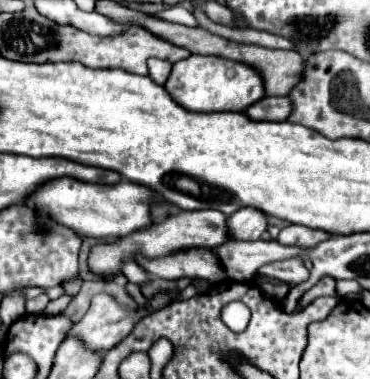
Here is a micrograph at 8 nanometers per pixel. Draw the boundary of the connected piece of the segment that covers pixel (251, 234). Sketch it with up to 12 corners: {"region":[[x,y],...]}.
{"region":[[255,208],[227,218],[229,240],[259,240],[267,218]]}

